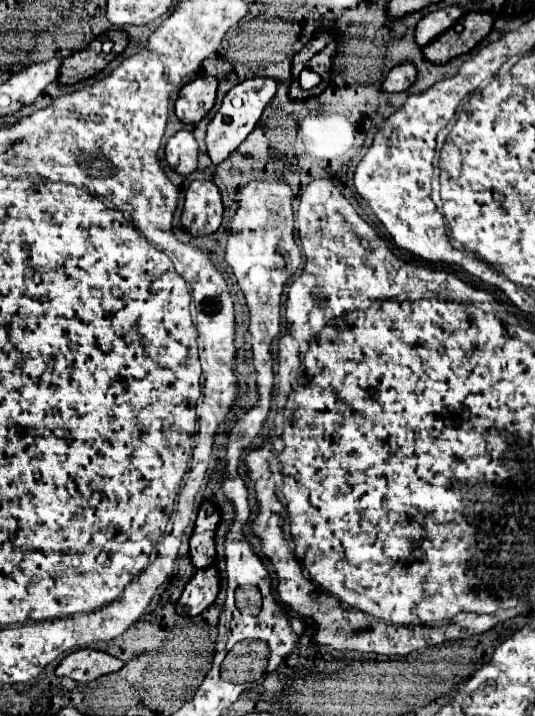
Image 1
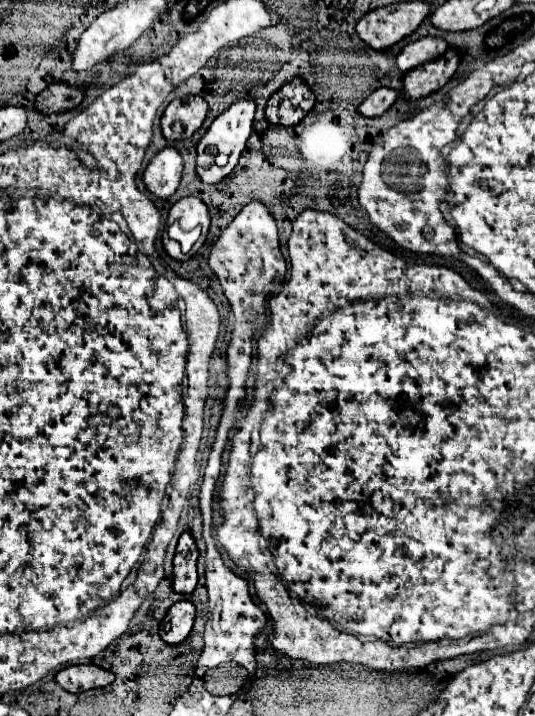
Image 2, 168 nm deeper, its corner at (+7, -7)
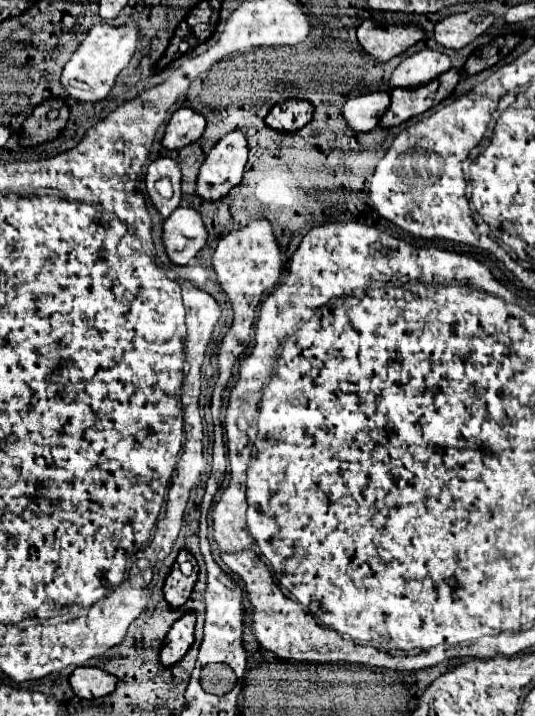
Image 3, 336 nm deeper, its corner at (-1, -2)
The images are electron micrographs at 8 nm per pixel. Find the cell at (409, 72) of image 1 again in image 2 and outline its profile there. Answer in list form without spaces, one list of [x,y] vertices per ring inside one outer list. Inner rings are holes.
[[[378,88],[358,106],[358,112],[362,116],[366,116],[366,118],[382,116],[396,102],[396,96],[398,94],[394,90],[390,90],[390,88]]]

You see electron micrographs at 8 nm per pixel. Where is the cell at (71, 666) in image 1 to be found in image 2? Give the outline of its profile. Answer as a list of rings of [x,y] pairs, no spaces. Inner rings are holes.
[[[74,664],[56,674],[56,682],[72,694],[86,692],[92,688],[104,688],[114,682],[114,674],[94,664]]]

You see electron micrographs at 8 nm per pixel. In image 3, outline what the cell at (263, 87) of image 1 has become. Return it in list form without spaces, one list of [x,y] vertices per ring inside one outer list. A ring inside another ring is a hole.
[[[234,129],[224,135],[208,153],[200,167],[196,193],[206,201],[224,197],[234,185],[242,183],[248,161],[248,139],[244,129]]]

